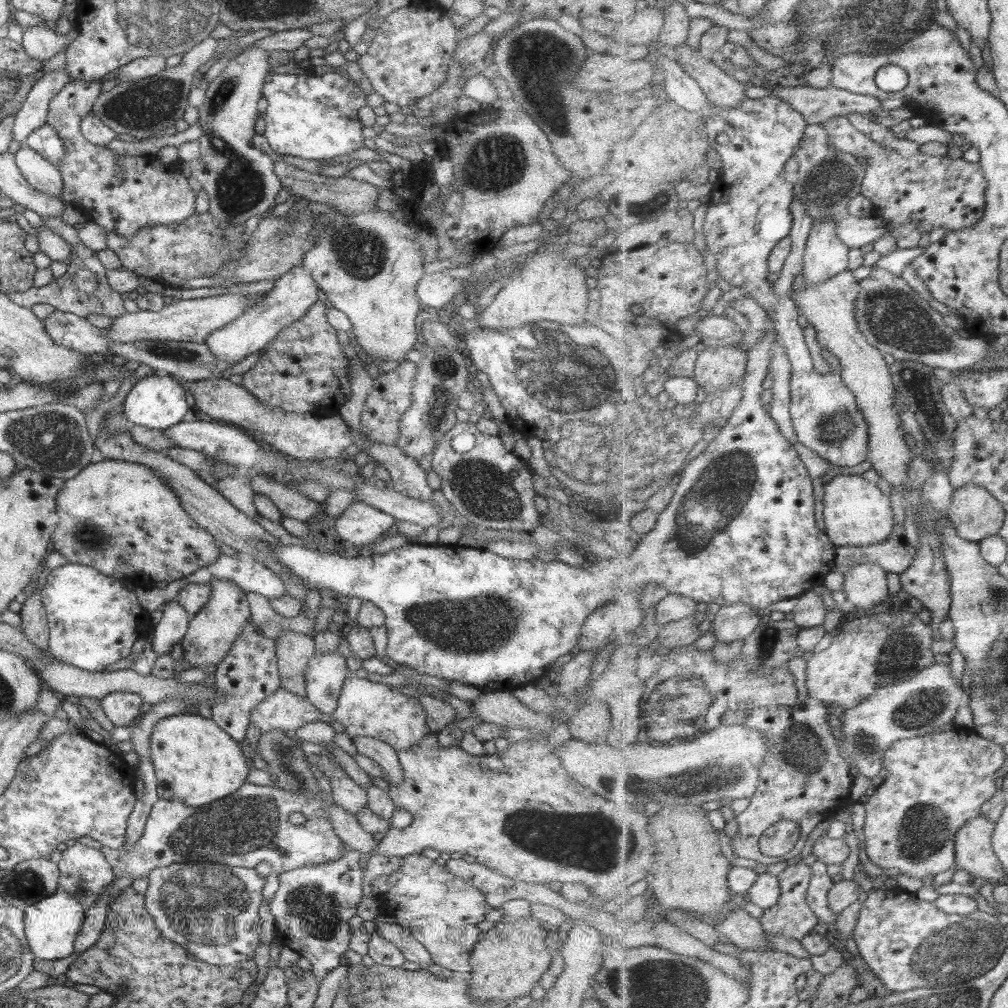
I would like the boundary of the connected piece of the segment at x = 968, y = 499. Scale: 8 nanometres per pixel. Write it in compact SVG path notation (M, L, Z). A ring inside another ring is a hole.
M969 484L957 488L953 496L949 521L962 537L973 542L999 534L1005 526L1003 503L987 489Z

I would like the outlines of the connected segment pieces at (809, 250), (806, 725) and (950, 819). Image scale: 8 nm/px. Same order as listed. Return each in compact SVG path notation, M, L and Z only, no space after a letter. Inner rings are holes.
M833 219L814 221L804 252L805 283L821 284L849 268L849 246L844 244Z
M793 657L788 662L795 675L798 701L794 705L778 705L775 709L753 709L745 724L762 732L768 745L768 753L760 766L760 781L748 807L735 819L739 829L732 839L733 852L737 857L749 858L763 865L785 862L805 848L809 832L819 822L830 821L850 804L854 775L844 758L840 741L833 736L829 726L829 706L813 698L808 691L808 661ZM780 820L794 820L801 825L801 834L794 849L787 854L767 856L760 849L760 838L764 832Z
M954 727L948 732L934 731L933 733L924 735L922 738L898 740L891 745L889 750L884 753L884 768L889 772L883 784L878 786L875 793L868 797L863 805L865 806L865 823L863 826L862 841L865 844L864 850L868 858L881 868L892 868L899 873L907 876L919 878L923 882L930 881L931 877L949 870L953 864L956 864L956 834L961 827L969 824L973 819L982 814L982 808L989 799L996 795L997 770L1003 768L1005 764L1005 752L1001 745L993 740L981 738L973 729L961 729Z

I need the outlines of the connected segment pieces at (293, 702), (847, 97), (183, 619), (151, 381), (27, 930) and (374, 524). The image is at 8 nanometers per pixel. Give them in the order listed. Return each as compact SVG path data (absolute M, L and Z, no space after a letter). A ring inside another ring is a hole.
M281 688L256 704L249 713L249 720L260 733L277 730L288 735L303 724L331 721L328 715L317 712L306 698Z
M776 84L771 86L772 93L783 100L787 100L793 108L801 112L801 115L805 117L805 121L809 125L824 124L826 121L835 120L841 116L847 114L859 113L862 116L868 114L875 114L881 109L881 99L877 99L876 96L871 94L861 94L856 92L849 92L835 86L829 86L827 88L813 88L813 87L779 87Z
M169 601L162 607L162 616L155 626L150 627L153 635L151 646L156 656L169 654L172 646L186 633L191 619L185 609Z
M155 371L154 374L139 378L126 394L121 407L125 420L131 425L142 426L154 431L175 426L193 414L187 392L172 375L165 371Z
M56 890L53 894L23 907L24 938L35 958L46 961L60 960L73 952L75 936L83 923L86 910L68 892Z
M356 501L335 518L334 526L339 538L362 545L382 540L383 532L395 522L389 514Z

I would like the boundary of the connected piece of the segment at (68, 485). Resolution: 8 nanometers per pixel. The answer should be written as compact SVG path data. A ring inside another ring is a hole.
M108 459L90 463L87 467L82 468L76 476L64 481L63 487L57 492L55 513L57 514L59 524L57 528L55 528L55 532L51 534L50 550L57 551L67 563L89 566L94 568L97 572L113 577L118 581L120 581L121 578L129 578L134 585L167 585L173 581L179 580L179 578L183 578L183 576L189 576L189 574L195 572L195 570L199 570L199 568L205 568L205 566L213 564L220 555L215 540L201 528L201 526L197 525L195 521L189 519L189 516L185 515L185 511L181 509L181 505L179 505L177 497L173 495L173 491L161 483L161 477L157 477L157 475L151 471L151 468L147 468L141 464Z

